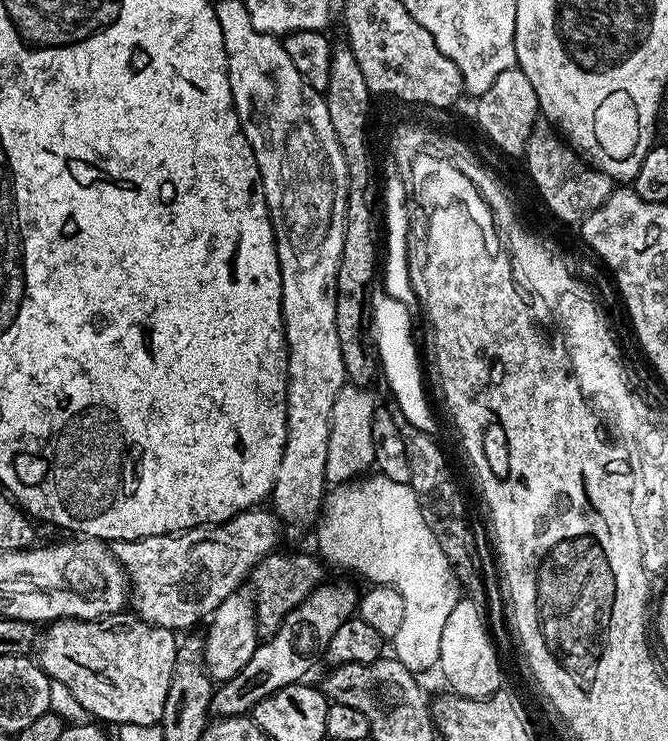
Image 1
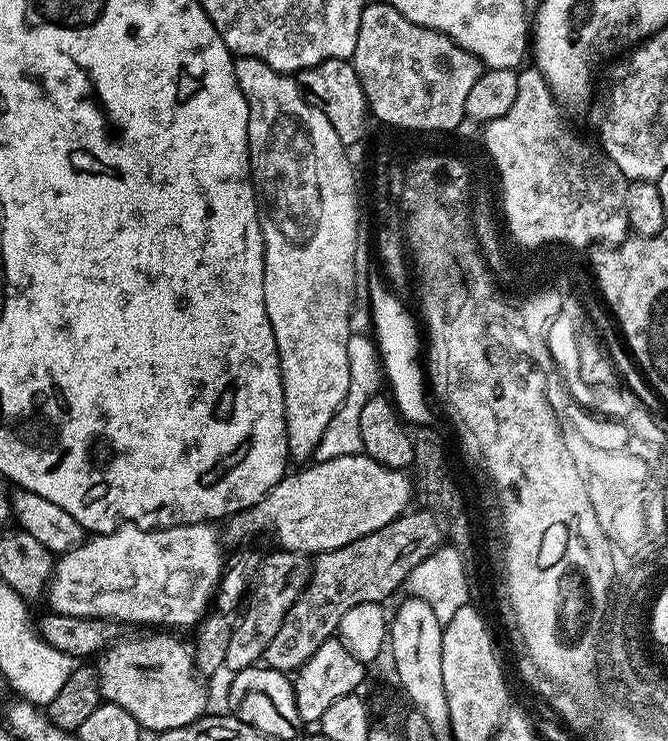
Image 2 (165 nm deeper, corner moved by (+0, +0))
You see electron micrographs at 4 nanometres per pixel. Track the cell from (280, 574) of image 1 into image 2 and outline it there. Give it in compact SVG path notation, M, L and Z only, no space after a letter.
M427 510L412 511L405 511L377 532L366 534L346 546L338 546L338 550L315 553L308 585L294 606L290 606L286 618L282 618L282 626L278 626L278 634L274 634L270 646L266 646L262 660L267 667L285 674L295 673L322 642L337 635L346 610L359 604L387 601L387 596L405 587L414 566L442 544L441 521Z

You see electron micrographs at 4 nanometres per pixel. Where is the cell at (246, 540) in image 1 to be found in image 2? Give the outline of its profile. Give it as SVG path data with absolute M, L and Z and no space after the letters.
M363 454L312 462L301 468L304 469L294 473L293 476L292 473L286 474L254 506L236 513L235 516L227 517L227 543L229 540L232 544L240 544L243 540L258 535L259 532L269 532L285 552L315 554L338 550L338 546L346 546L366 534L377 532L391 520L397 520L411 505L408 503L414 500L414 484L407 471L387 468Z

